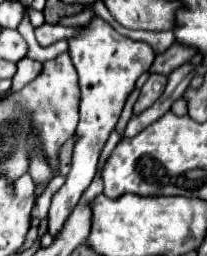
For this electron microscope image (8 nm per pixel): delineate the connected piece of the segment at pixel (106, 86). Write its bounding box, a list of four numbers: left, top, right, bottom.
[49,18,155,236]

